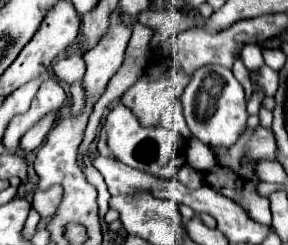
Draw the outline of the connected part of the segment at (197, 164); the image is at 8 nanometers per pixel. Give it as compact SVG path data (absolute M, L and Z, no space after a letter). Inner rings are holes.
M191 138L189 146L187 146L187 164L205 172L207 168L213 166L213 154L201 140Z

